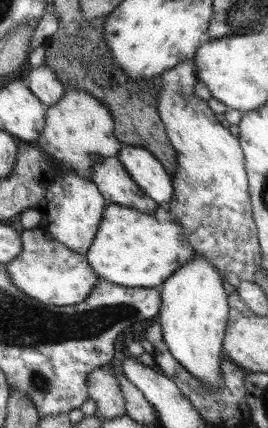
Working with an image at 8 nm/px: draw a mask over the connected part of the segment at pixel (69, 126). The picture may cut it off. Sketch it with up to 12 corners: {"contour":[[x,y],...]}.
{"contour":[[81,89],[47,107],[35,144],[87,180],[117,157],[111,111]]}

